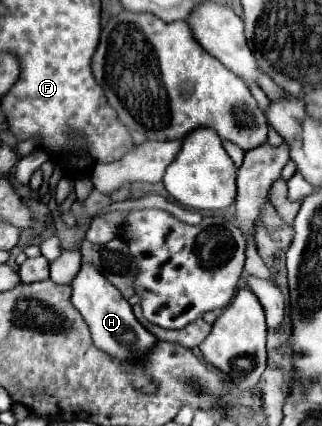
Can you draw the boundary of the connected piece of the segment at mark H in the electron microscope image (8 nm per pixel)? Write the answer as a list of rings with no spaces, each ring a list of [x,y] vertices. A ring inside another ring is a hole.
[[[82,263],[76,277],[70,281],[70,287],[72,305],[80,311],[80,315],[88,323],[92,339],[98,349],[102,349],[104,353],[118,361],[140,359],[152,349],[156,337],[138,323],[138,319],[132,313],[132,305],[122,297],[122,293],[118,293],[118,289],[114,289],[114,285],[110,285],[110,281],[106,281],[106,277],[102,277],[102,273],[98,273],[98,269],[94,269],[94,265]]]

